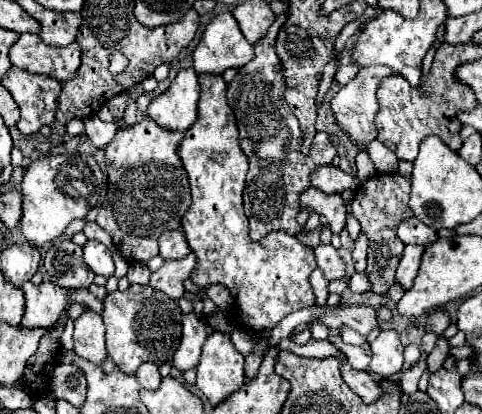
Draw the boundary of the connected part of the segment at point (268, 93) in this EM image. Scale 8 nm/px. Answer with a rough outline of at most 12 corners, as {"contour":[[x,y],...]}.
{"contour":[[277,16],[227,88],[249,236],[301,232],[299,196],[335,158],[327,134],[299,152]]}

